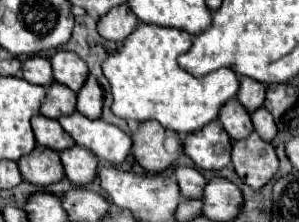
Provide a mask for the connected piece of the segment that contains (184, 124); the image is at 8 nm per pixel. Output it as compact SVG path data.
M140 24L126 40L124 44L118 48L116 54L108 56L102 64L102 70L112 86L112 112L118 118L124 120L138 120L138 122L146 122L146 120L156 120L160 122L164 128L174 130L178 134L192 134L196 130L202 130L206 124L218 120L220 108L236 98L238 88L240 88L240 80L236 78L236 74L228 68L224 70L216 70L204 78L194 78L192 74L188 74L186 70L182 70L178 66L178 56L188 52L192 48L192 36L184 30L178 28L162 28L162 26L154 26L154 24Z

